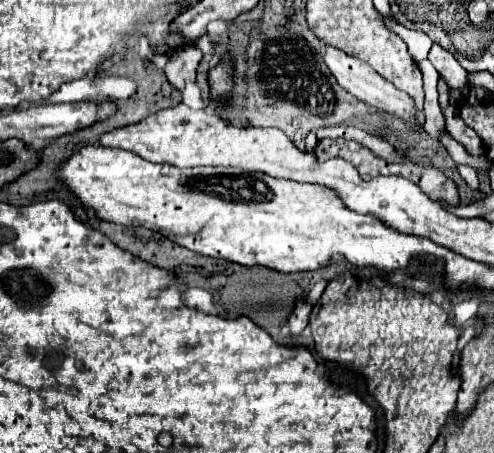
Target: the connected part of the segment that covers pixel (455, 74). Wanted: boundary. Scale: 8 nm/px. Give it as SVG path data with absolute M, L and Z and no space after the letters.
M434 43L428 53L428 61L436 67L436 71L440 73L440 79L446 81L448 89L468 89L470 87L468 73L460 67L460 63L452 57L450 51L444 51L440 45Z

